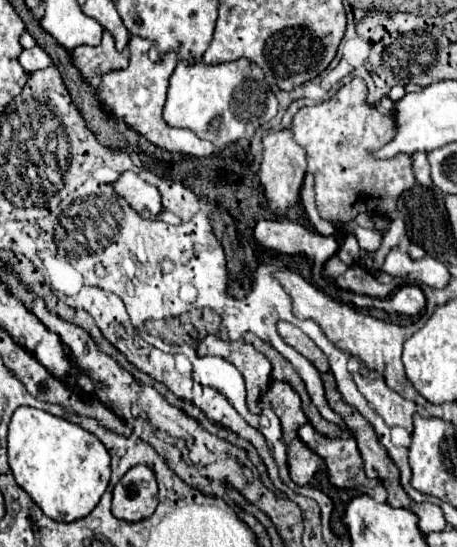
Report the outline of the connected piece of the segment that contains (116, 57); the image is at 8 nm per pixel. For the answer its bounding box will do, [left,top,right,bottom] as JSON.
[73,31,129,81]

